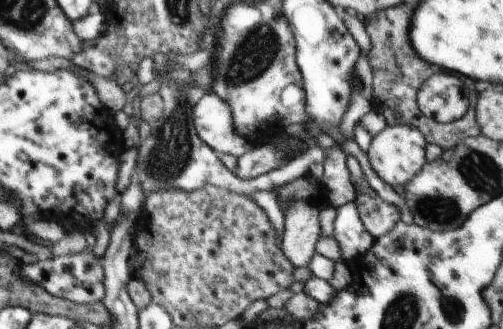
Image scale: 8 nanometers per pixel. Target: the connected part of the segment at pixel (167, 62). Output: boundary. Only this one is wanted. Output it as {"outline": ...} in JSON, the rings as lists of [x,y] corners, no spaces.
{"outline":[[[157,53],[152,57],[153,71],[155,70],[155,80],[160,83],[159,94],[164,102],[163,116],[159,122],[151,127],[151,134],[140,141],[137,148],[137,163],[133,172],[137,172],[139,184],[143,186],[143,192],[149,195],[151,192],[163,192],[163,190],[185,190],[193,192],[199,190],[207,184],[237,192],[237,194],[271,194],[277,192],[277,188],[291,184],[293,180],[299,180],[309,174],[310,166],[313,164],[323,164],[327,150],[319,146],[309,146],[307,150],[281,166],[277,170],[266,172],[261,176],[243,180],[233,172],[230,172],[215,151],[207,146],[197,134],[193,122],[193,108],[196,102],[206,93],[193,81],[190,70],[182,65],[174,63],[174,54]]]}

